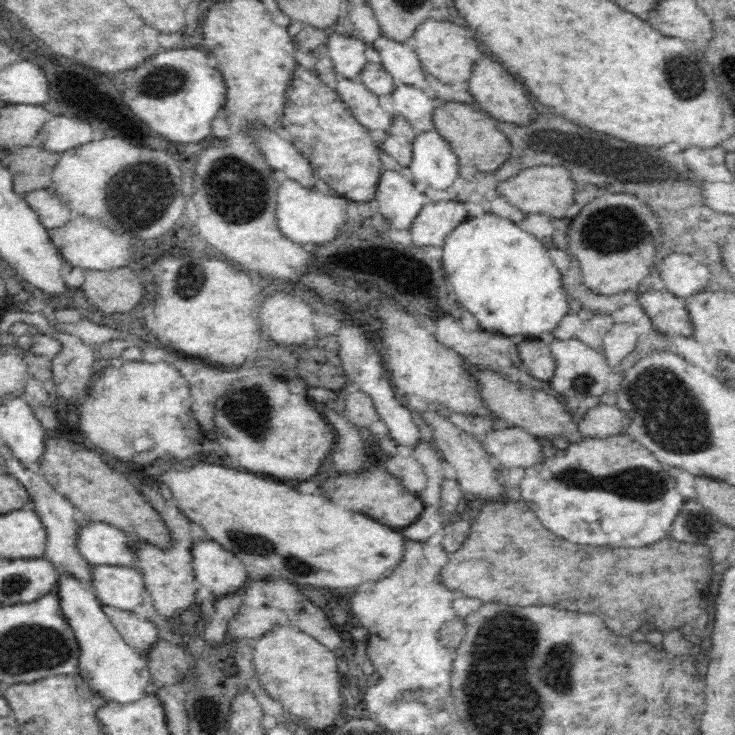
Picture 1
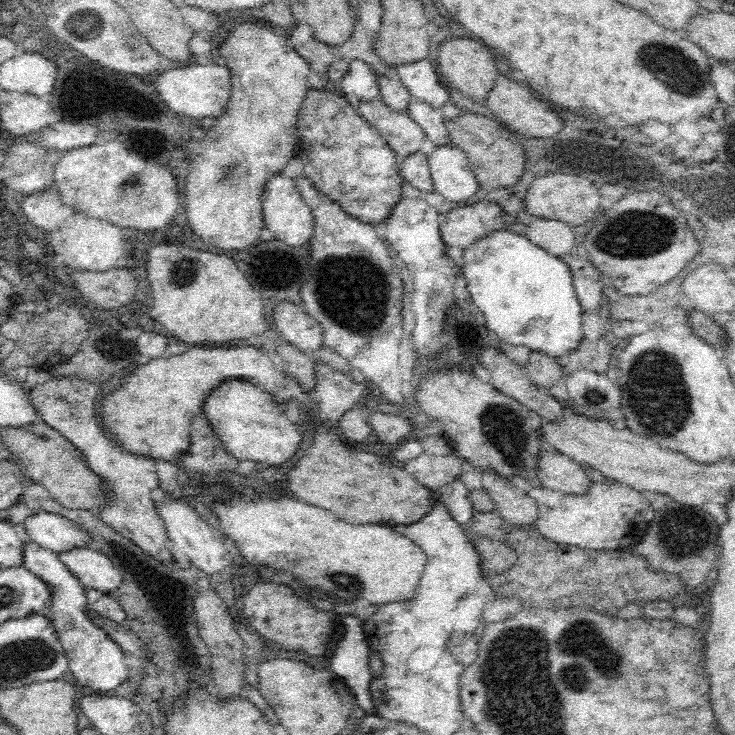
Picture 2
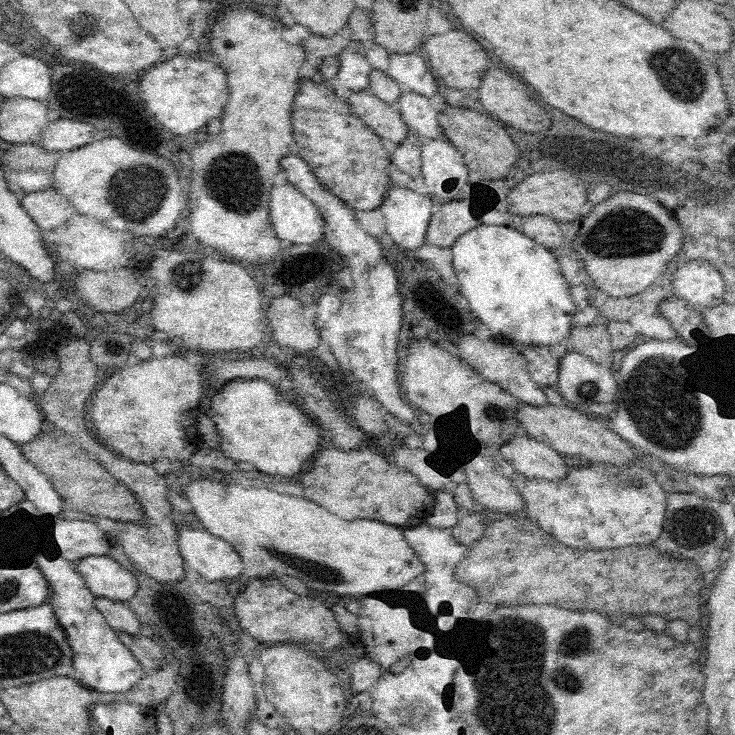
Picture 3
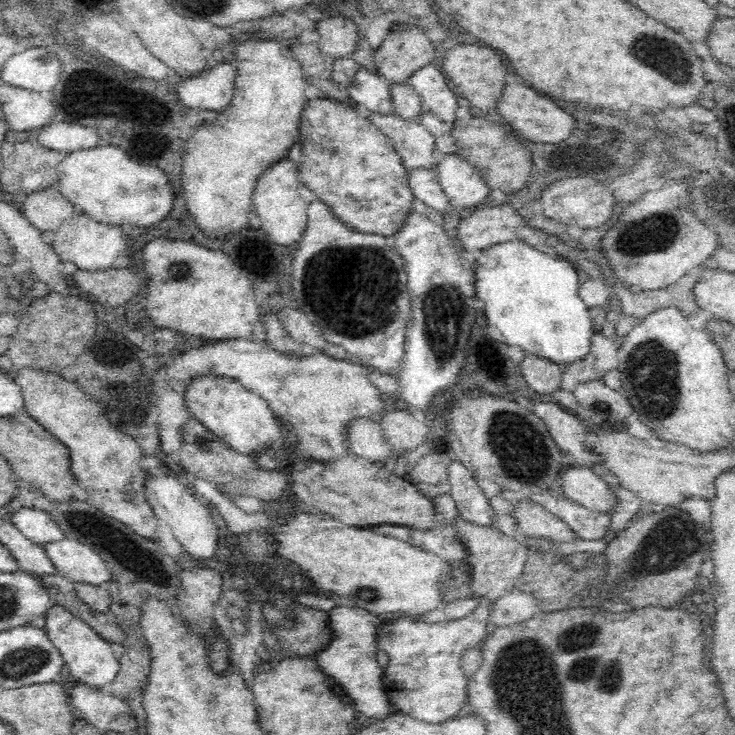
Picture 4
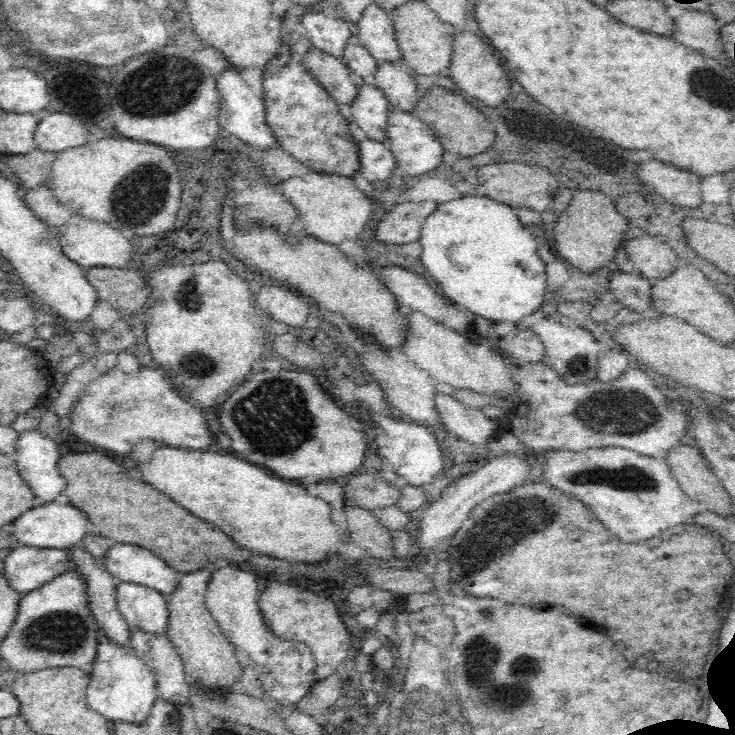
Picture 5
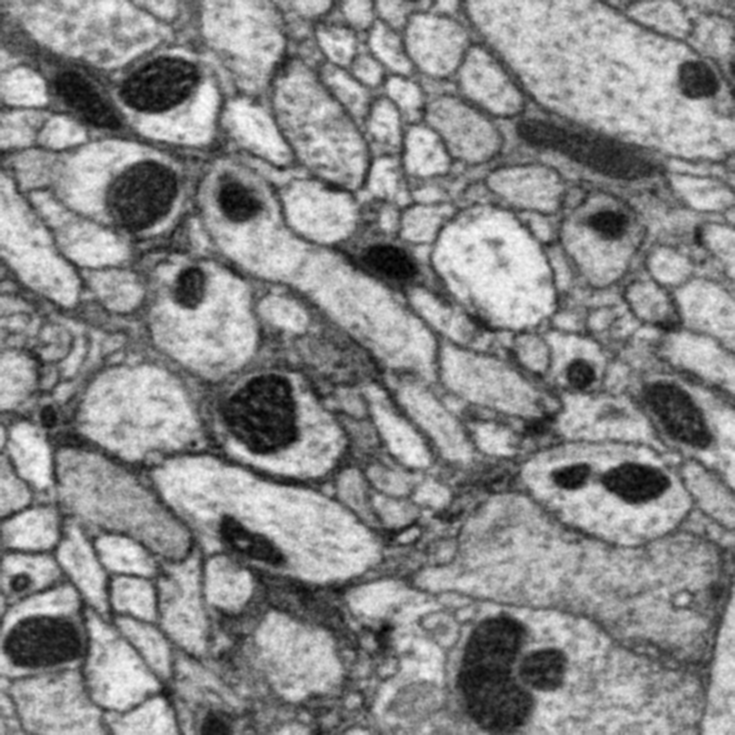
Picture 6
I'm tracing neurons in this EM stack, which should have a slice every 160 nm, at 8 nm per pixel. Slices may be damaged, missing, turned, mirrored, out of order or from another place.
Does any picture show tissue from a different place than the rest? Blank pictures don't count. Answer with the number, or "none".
none

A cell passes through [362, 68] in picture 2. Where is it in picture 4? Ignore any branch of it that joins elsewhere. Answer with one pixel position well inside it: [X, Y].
[368, 88]

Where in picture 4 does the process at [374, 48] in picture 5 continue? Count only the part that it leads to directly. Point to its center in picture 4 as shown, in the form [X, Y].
[435, 96]

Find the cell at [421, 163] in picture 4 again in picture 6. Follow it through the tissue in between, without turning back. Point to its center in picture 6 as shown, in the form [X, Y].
[356, 98]

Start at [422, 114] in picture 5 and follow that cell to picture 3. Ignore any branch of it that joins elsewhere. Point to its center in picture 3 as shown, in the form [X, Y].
[483, 141]

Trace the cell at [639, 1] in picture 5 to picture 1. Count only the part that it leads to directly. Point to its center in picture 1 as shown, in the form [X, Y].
[679, 18]

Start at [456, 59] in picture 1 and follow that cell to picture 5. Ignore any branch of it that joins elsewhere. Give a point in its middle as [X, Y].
[426, 42]

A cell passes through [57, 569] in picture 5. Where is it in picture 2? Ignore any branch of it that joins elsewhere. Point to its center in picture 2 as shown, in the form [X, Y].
[6, 593]

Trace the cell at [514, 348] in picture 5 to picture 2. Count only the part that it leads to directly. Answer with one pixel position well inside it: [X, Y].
[544, 370]

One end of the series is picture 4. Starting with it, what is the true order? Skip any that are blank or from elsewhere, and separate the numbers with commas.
4, 2, 3, 1, 6, 5

